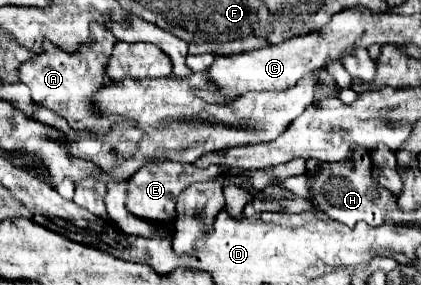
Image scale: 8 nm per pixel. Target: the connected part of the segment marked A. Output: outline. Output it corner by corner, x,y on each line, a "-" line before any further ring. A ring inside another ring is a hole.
91,23
91,33
97,35
95,41
89,45
83,45
73,55
69,55
69,53
61,51
59,47
55,47
53,43
45,41
43,53
39,53
37,59
25,61
21,65
21,83
25,83
31,89
31,97
39,105
43,105
43,107
55,111
57,115
65,117
71,127
75,127
75,129
83,127
83,129
91,129
95,133
109,133
113,123
125,121
125,117
121,117
121,115
97,117
95,105
89,97
107,85
107,77
105,77
107,61
111,57
111,51
113,51
117,39
113,37
113,33
109,29
103,29
99,23
-
99,35
109,35
109,37
99,37
-
95,59
97,59
97,63
95,63

